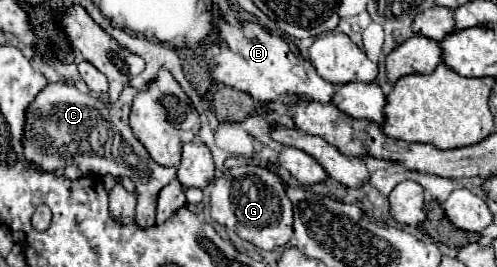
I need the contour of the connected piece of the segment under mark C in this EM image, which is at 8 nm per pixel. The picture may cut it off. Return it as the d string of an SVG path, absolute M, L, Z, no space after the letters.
M49 84L39 92L35 102L29 106L25 122L25 158L41 170L57 170L69 164L77 164L87 174L97 176L129 176L137 190L137 216L139 226L155 224L155 198L157 192L175 178L175 168L159 166L133 136L129 124L125 124L107 104L95 96L79 90L73 84Z

